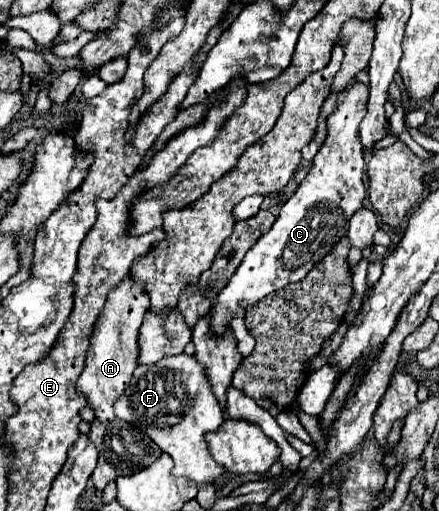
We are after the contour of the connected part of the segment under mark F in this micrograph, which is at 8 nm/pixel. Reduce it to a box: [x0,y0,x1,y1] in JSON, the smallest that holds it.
[115,353,225,489]

